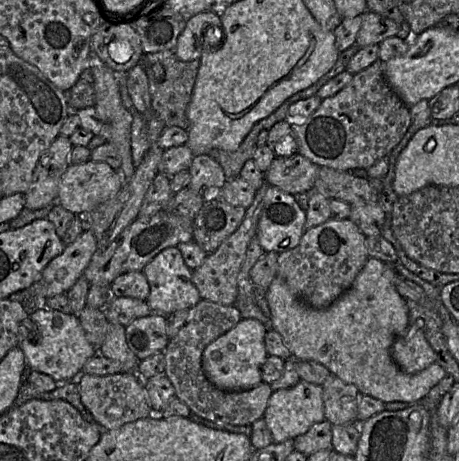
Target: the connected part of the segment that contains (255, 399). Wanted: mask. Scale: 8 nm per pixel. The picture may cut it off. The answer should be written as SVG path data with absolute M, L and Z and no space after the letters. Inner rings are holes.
M200 300L189 309L185 325L179 330L164 350L164 373L172 383L175 396L185 403L193 414L214 423L241 426L252 425L262 418L273 393L269 384L261 382L255 387L241 391L224 391L213 385L202 368L202 353L207 345L232 329L242 319L234 305L222 305Z

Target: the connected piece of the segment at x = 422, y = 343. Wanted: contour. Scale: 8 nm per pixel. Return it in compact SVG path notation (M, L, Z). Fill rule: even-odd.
M408 325L395 340L391 357L399 369L407 374L416 374L436 361L436 354L423 331L413 325Z

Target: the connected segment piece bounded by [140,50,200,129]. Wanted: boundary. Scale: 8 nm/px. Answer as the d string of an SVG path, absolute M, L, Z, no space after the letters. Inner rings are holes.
M164 50L156 53L144 53L140 63L144 66L148 78L152 112L164 122L165 126L178 126L186 129L186 109L191 100L200 59L184 62L176 57L174 50ZM155 63L160 63L165 70L165 78L162 82L157 82L153 78L151 66Z

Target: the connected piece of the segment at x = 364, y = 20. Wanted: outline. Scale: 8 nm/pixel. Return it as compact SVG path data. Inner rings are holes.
M366 10L361 14L361 26L355 44L359 48L378 45L383 40L396 36L397 30L398 24L392 19Z

